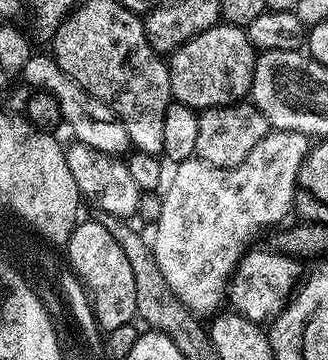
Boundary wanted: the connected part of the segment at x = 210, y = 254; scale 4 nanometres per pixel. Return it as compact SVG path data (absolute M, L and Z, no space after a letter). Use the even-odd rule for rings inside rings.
M279 129L255 143L251 155L239 167L220 169L190 159L174 168L177 170L169 181L169 190L161 197L162 214L151 244L169 290L194 314L212 314L222 308L228 280L250 244L249 236L286 220L299 193L297 176L310 150L308 133Z

